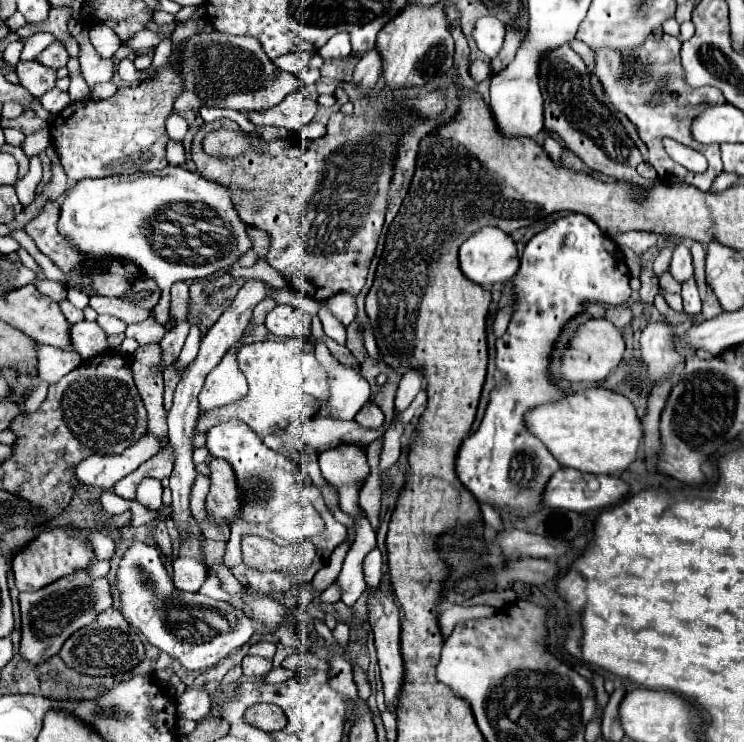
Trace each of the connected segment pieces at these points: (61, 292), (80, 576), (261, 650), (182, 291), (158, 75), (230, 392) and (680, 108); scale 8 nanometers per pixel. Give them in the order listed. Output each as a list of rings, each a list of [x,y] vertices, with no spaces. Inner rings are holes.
[[[36,279],[34,285],[36,285],[36,289],[38,289],[42,295],[54,299],[56,303],[62,301],[62,299],[66,299],[66,287],[62,287],[62,285],[56,283],[56,281],[48,281],[48,279],[40,281],[40,279]]]
[[[90,569],[76,571],[74,575],[66,575],[36,593],[20,593],[20,611],[22,611],[22,643],[20,653],[26,661],[38,663],[52,655],[56,655],[62,643],[78,629],[90,625],[98,615],[110,609],[114,603],[112,587],[108,577],[94,579]]]
[[[260,641],[248,647],[248,655],[256,655],[256,657],[264,657],[264,659],[272,659],[276,653],[276,645],[268,643],[268,641]]]
[[[178,281],[172,287],[172,319],[178,321],[188,321],[188,307],[190,307],[190,293],[188,293],[188,283]]]
[[[204,5],[198,13],[172,33],[172,53],[162,67],[156,69],[154,79],[138,83],[136,87],[120,87],[118,93],[104,101],[78,101],[58,113],[50,127],[52,143],[60,153],[62,167],[70,181],[86,177],[112,177],[112,175],[136,175],[158,171],[168,165],[166,161],[166,129],[164,121],[172,113],[172,103],[178,99],[180,75],[178,63],[182,63],[182,43],[196,35],[194,21],[204,17]]]
[[[242,339],[224,355],[220,365],[208,373],[206,383],[200,391],[200,409],[202,411],[214,409],[218,405],[234,403],[246,395],[246,391],[248,391],[246,377],[240,373],[238,363],[236,363],[236,351],[240,345],[242,345]]]
[[[664,33],[660,37],[648,35],[640,47],[626,51],[626,53],[598,49],[598,51],[594,51],[594,63],[588,65],[588,71],[590,71],[590,75],[596,75],[600,79],[600,83],[604,87],[604,95],[608,99],[608,105],[614,107],[616,111],[624,113],[638,129],[638,135],[646,143],[648,153],[650,153],[648,161],[656,169],[658,177],[674,175],[680,183],[688,183],[700,191],[708,191],[714,177],[722,173],[720,149],[716,143],[712,143],[712,145],[696,143],[690,137],[690,123],[702,109],[706,109],[710,105],[724,103],[724,97],[714,87],[690,89],[690,87],[682,85],[680,45],[682,43],[678,41],[678,37]],[[664,79],[668,79],[668,83],[664,83]],[[678,89],[680,89],[680,95],[672,97],[672,91],[678,91]],[[656,95],[658,95],[658,101],[652,103]],[[662,137],[672,137],[672,139],[700,151],[708,159],[708,171],[692,173],[692,171],[684,169],[682,165],[678,165],[676,161],[672,161],[662,147]]]

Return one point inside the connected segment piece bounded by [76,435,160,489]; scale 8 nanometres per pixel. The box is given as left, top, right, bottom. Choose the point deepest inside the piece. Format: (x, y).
(103, 471)

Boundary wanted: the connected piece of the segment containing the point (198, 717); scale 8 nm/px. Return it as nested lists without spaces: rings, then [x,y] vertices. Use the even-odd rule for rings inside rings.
[[[188,689],[176,699],[176,711],[180,717],[198,723],[210,715],[210,697],[202,689]]]

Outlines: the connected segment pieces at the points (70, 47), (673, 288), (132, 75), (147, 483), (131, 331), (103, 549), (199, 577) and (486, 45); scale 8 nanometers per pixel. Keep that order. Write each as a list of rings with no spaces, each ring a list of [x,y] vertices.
[[[52,7],[50,9],[50,17],[40,25],[40,31],[52,33],[66,47],[70,57],[78,59],[80,57],[80,45],[78,45],[78,41],[66,29],[68,19],[70,19],[70,11],[66,7]]]
[[[670,271],[662,273],[662,275],[658,277],[658,281],[660,281],[660,287],[662,287],[664,291],[668,291],[668,293],[680,293],[680,283],[678,283],[676,279],[672,279]]]
[[[122,59],[122,61],[120,61],[120,65],[118,65],[118,75],[120,75],[120,79],[126,81],[126,83],[138,83],[138,81],[144,81],[142,75],[136,73],[136,69],[134,69],[134,65],[132,65],[130,59]]]
[[[144,479],[138,487],[136,501],[142,503],[146,509],[154,511],[162,505],[162,485],[158,479]]]
[[[154,308],[150,310],[149,317],[136,324],[129,324],[124,332],[126,337],[137,340],[139,347],[148,344],[159,343],[165,334],[165,327],[154,320]]]
[[[92,537],[92,547],[94,547],[94,553],[96,553],[96,559],[112,561],[116,545],[110,539],[106,539],[106,537]]]
[[[174,557],[172,567],[173,582],[180,591],[196,593],[208,577],[206,565],[202,561],[190,559],[190,557]]]
[[[482,17],[476,21],[476,27],[474,27],[476,45],[490,59],[494,59],[500,53],[504,35],[506,35],[506,29],[496,17]]]

